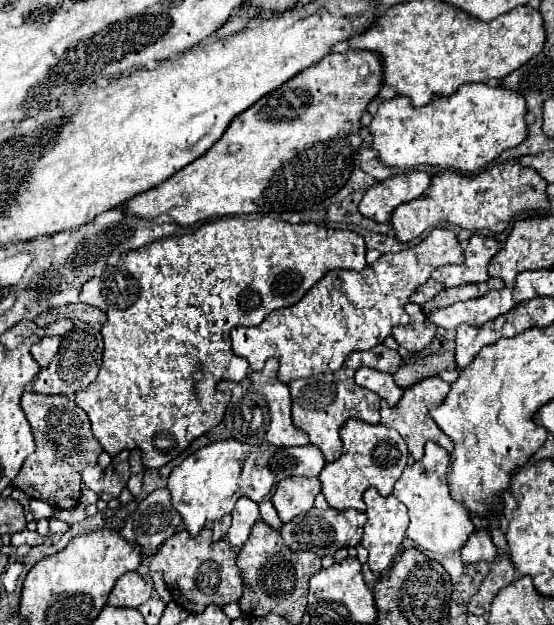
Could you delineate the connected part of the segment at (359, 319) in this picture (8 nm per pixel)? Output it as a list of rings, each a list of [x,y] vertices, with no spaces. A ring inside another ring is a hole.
[[[435,228],[431,234],[419,242],[415,248],[407,248],[401,252],[389,252],[381,256],[377,262],[365,266],[361,272],[351,272],[351,270],[331,270],[327,272],[297,304],[289,308],[281,308],[269,314],[259,326],[253,328],[243,328],[235,326],[231,330],[231,348],[237,356],[245,358],[251,366],[251,370],[261,370],[263,362],[267,358],[277,358],[279,360],[279,380],[283,384],[289,384],[291,380],[297,378],[309,378],[313,374],[329,374],[335,372],[343,366],[345,358],[355,352],[355,350],[371,350],[373,346],[381,344],[387,336],[391,336],[393,326],[409,322],[407,312],[403,306],[409,302],[409,296],[415,292],[417,286],[429,280],[431,272],[439,266],[445,264],[461,264],[463,250],[459,246],[459,240],[453,230],[445,228]]]

